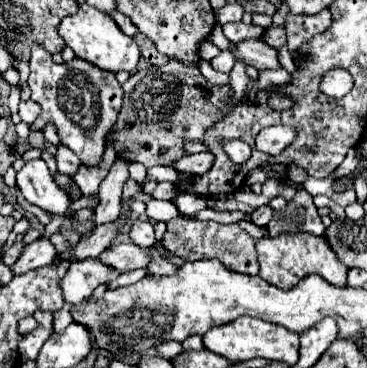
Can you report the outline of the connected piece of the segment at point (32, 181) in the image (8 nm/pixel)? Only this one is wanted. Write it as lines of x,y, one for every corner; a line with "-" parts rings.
44,160
26,162
26,166
16,174
16,186
20,188
20,192
28,202
40,206
42,210
48,210
50,214
66,214
68,218
74,218
74,212
70,208
72,200
50,178

